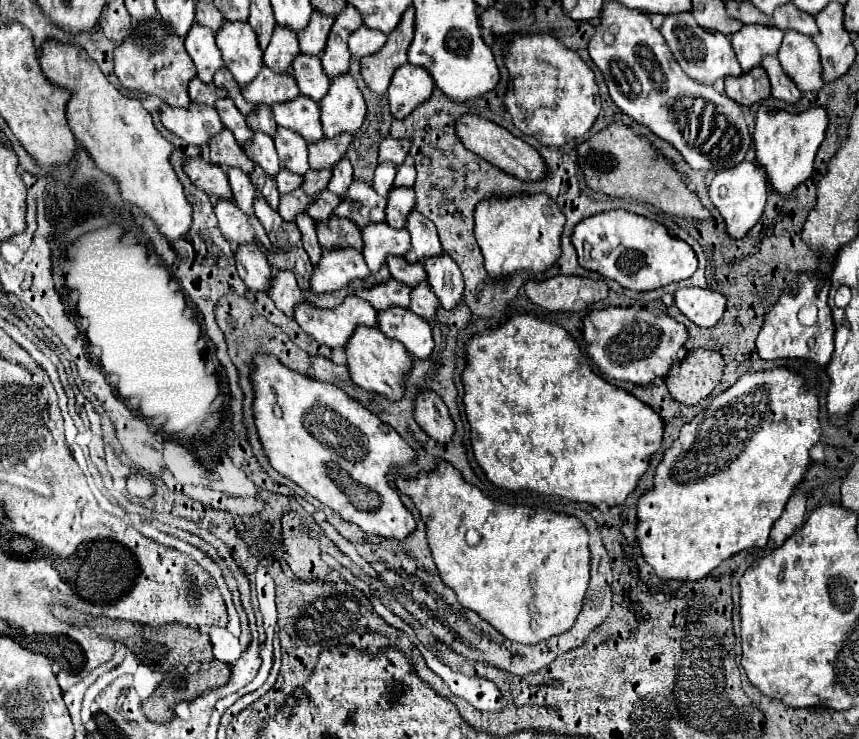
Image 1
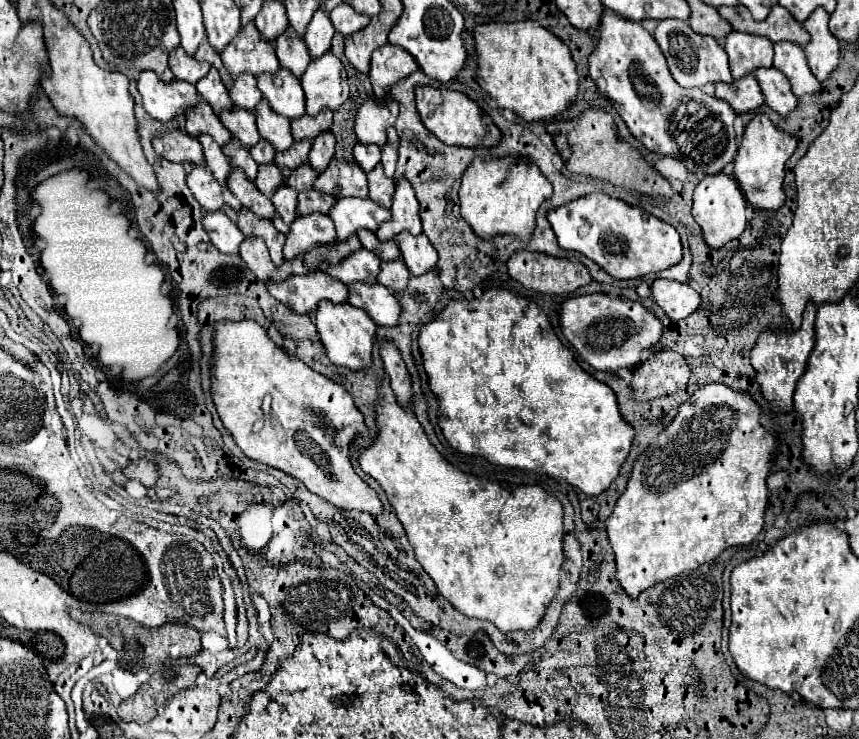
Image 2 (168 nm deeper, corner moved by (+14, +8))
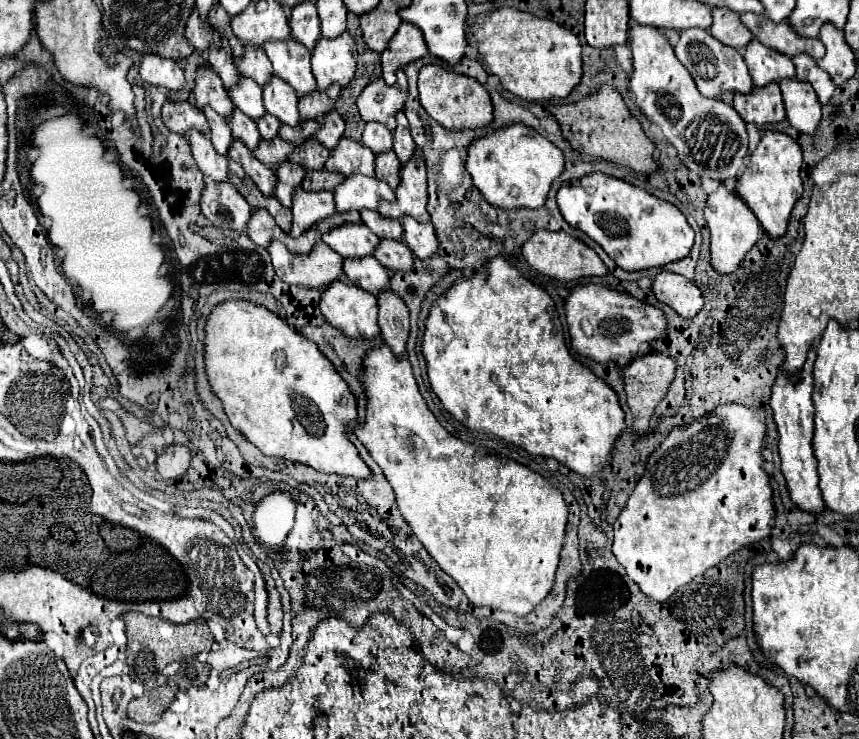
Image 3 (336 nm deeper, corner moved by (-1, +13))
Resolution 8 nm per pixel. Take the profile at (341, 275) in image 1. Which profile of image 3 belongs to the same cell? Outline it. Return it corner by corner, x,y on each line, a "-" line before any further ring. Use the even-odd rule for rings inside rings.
298,186
292,194
292,230
290,234
296,238
308,228
312,228
318,220
324,220
336,212
332,192
320,190
310,192

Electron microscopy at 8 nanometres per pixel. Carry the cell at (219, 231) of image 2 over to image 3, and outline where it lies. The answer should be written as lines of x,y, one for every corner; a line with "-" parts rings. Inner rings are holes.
206,180
200,206
204,210
204,216
218,228
244,230
252,214
252,208
244,196
230,182

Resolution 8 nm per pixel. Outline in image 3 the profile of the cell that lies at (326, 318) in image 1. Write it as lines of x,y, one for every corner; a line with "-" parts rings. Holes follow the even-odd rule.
322,240
312,254
292,254
282,242
270,242
266,250
272,256
272,266
278,278
286,284
324,288
344,274
340,254
336,254

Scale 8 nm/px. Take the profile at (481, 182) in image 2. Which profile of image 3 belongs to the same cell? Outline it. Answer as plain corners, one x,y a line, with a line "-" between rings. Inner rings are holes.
514,122
470,142
466,170
470,172
474,186
490,204
506,210
540,208
544,206
552,180
564,170
564,156
536,130

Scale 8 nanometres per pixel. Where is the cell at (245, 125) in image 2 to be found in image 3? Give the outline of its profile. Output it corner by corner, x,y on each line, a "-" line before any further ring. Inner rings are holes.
240,74
240,82
228,90
232,102
236,108
240,108
244,114
248,114
252,120
260,118
266,110
262,104
262,88
252,82
252,78
244,78

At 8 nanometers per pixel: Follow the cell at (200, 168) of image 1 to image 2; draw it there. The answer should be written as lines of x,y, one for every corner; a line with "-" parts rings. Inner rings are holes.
181,129
177,131
169,131
169,133
163,133
159,137
153,139
153,147
155,151
173,161
173,163
181,163
181,165
199,165
203,167
205,165
205,159
203,159
203,149
201,149
201,143
199,139
193,139
189,137
187,133
183,133

